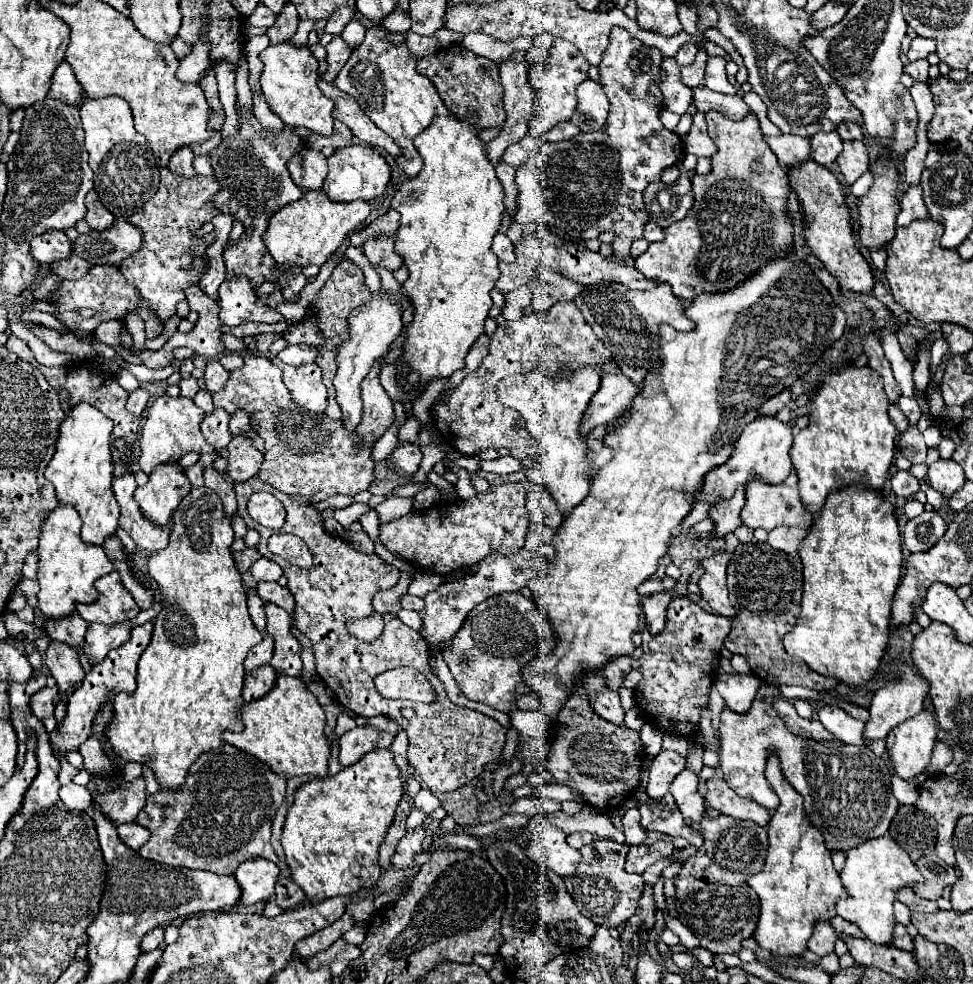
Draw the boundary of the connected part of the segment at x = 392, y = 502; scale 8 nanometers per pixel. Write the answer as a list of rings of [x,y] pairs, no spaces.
[[[389,497],[375,507],[375,511],[381,517],[381,523],[389,523],[393,519],[399,519],[399,517],[411,513],[411,509],[413,509],[411,497]]]

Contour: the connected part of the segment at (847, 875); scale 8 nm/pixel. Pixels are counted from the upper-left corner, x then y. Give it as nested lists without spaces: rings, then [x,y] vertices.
[[[889,835],[875,837],[869,841],[863,841],[861,845],[853,847],[847,853],[845,867],[839,875],[847,887],[847,895],[835,903],[837,915],[859,925],[863,935],[867,939],[871,939],[873,943],[887,945],[891,941],[893,925],[895,925],[893,901],[895,901],[897,889],[903,885],[913,885],[913,883],[923,881],[921,873],[917,871],[915,863],[911,861],[911,857]]]

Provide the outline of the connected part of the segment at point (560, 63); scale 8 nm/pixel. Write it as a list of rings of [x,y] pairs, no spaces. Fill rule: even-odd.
[[[555,39],[553,47],[549,49],[549,61],[546,64],[537,63],[530,66],[529,79],[531,85],[537,93],[537,103],[535,106],[535,117],[529,125],[529,133],[535,135],[537,139],[543,139],[545,133],[549,129],[553,129],[559,123],[565,123],[571,119],[573,111],[577,109],[577,95],[575,89],[579,83],[589,79],[589,63],[585,61],[585,57],[581,55],[581,51],[577,51],[577,47],[567,41],[567,39]]]

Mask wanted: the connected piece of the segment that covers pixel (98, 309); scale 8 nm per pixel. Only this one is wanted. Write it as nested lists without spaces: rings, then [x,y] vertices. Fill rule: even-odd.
[[[113,265],[91,267],[83,279],[63,281],[63,285],[59,287],[55,297],[57,297],[55,303],[57,303],[57,311],[59,311],[57,319],[69,329],[81,329],[85,333],[93,333],[99,323],[109,321],[109,319],[123,319],[129,311],[139,311],[141,319],[145,321],[145,331],[147,331],[149,339],[157,337],[163,329],[163,323],[157,321],[157,317],[153,317],[153,313],[149,313],[149,309],[145,311],[145,309],[141,309],[141,305],[137,305],[137,289],[133,289],[133,285],[129,285],[121,277],[121,271]],[[79,307],[89,307],[95,311],[95,315],[91,319],[85,319],[85,317],[75,313],[75,309],[79,309]]]

